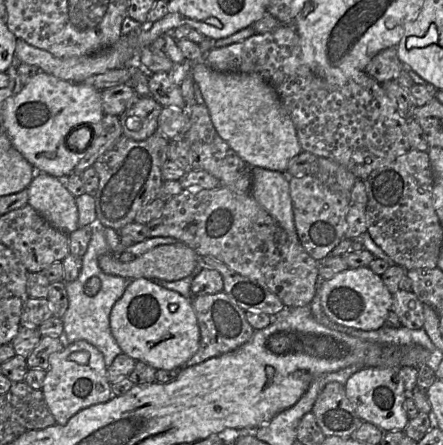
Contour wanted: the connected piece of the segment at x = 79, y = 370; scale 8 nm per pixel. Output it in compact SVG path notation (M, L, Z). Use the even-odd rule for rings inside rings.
M79 340L66 344L63 350L50 356L49 363L41 391L58 425L67 424L79 411L106 403L114 397L103 354L87 341Z

